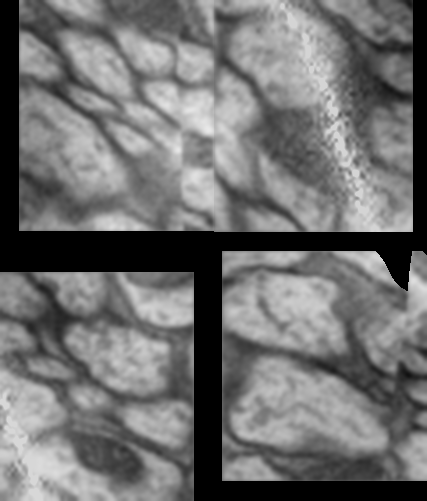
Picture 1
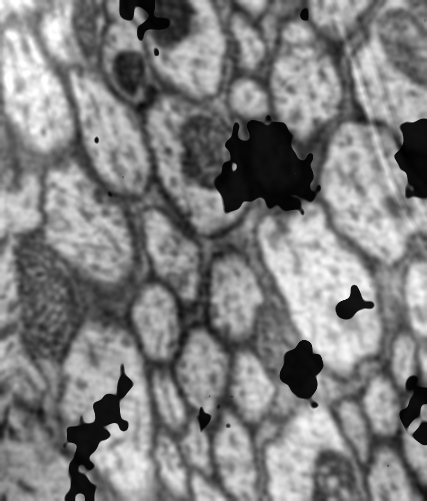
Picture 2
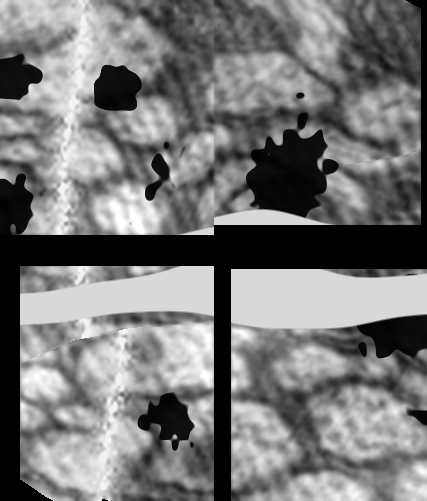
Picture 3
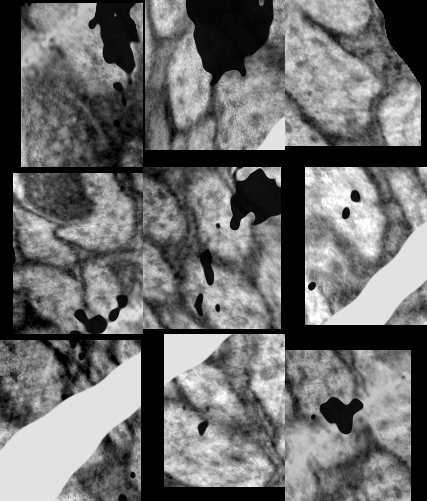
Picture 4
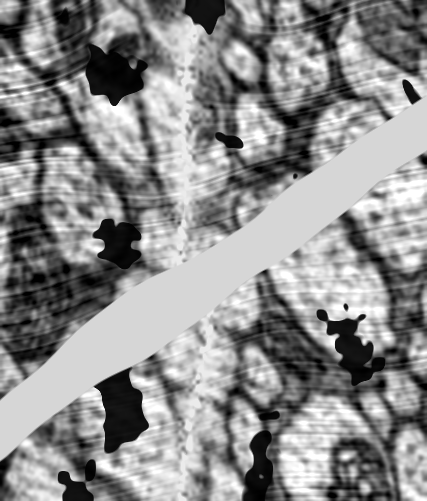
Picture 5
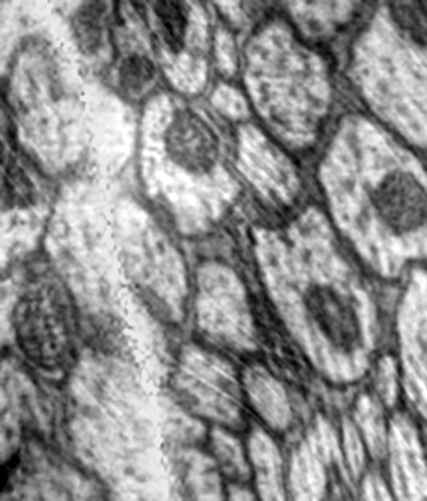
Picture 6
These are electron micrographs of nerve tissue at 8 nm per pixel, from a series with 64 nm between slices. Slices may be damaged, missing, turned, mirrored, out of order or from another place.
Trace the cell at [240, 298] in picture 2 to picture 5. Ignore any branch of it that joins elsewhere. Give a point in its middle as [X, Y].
[238, 307]

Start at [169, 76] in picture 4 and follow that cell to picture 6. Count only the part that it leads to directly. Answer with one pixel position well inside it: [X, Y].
[12, 400]

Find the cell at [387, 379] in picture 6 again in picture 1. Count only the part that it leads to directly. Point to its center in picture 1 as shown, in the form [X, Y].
[419, 364]

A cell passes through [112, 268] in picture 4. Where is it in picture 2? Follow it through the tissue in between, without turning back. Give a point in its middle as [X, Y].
[201, 168]

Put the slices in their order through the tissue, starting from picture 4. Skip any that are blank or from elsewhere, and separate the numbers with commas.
4, 1, 5, 2, 3, 6

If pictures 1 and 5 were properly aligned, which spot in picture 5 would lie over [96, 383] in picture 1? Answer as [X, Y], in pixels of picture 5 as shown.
[264, 52]

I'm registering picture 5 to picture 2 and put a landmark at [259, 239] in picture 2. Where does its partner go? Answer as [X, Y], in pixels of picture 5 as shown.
[238, 217]

